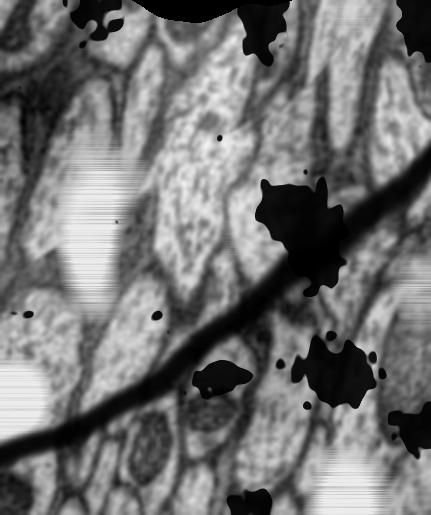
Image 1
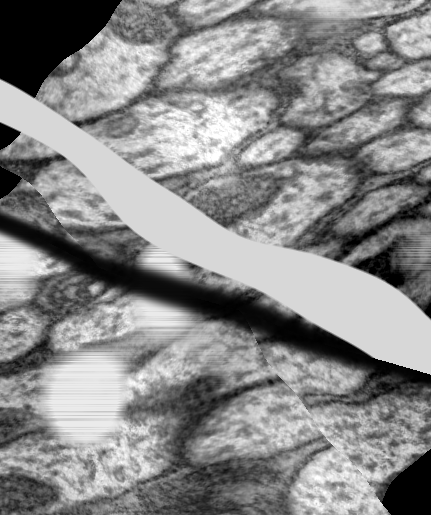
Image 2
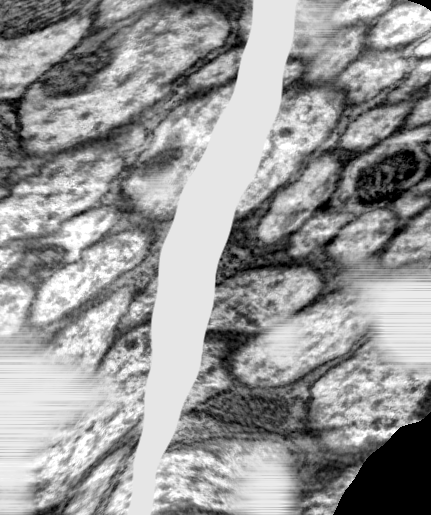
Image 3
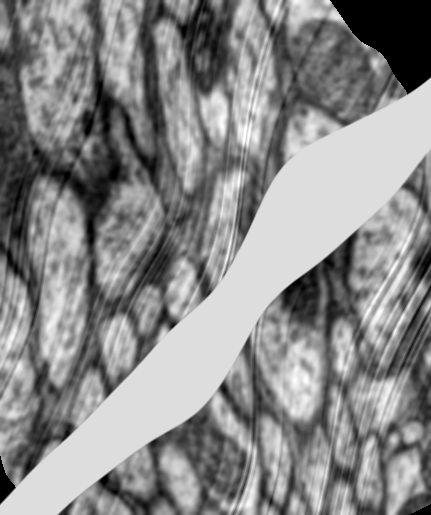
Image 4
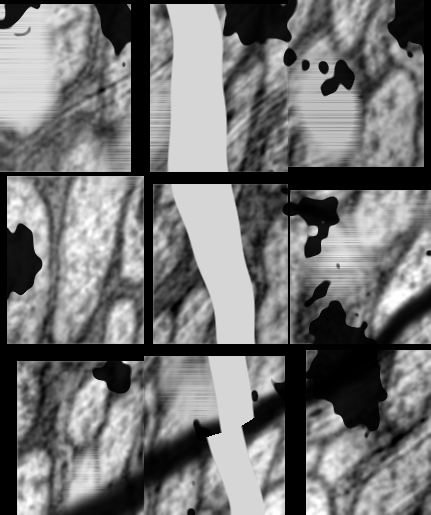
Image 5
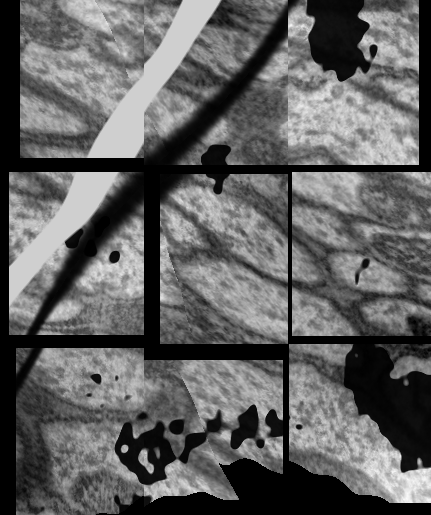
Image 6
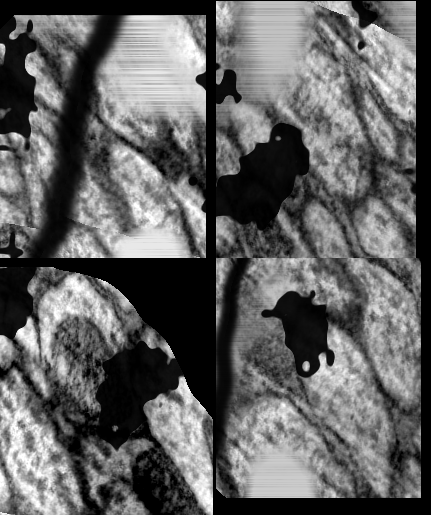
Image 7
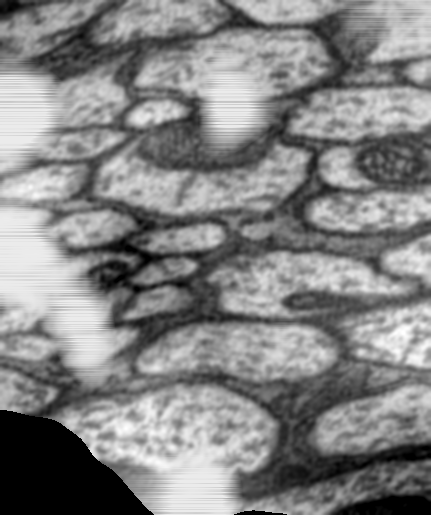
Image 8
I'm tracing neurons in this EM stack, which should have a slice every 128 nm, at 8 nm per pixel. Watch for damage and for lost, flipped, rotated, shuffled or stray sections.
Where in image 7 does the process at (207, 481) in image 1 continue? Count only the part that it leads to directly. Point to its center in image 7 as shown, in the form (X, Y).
(324, 231)

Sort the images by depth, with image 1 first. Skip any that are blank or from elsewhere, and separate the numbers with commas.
1, 6, 7, 3, 4, 2, 8, 5

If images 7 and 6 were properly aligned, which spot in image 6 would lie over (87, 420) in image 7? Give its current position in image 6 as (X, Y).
(262, 12)

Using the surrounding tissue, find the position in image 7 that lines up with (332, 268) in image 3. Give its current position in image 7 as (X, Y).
(405, 402)

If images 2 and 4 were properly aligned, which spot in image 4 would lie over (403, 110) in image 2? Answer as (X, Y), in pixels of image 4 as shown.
(341, 458)

